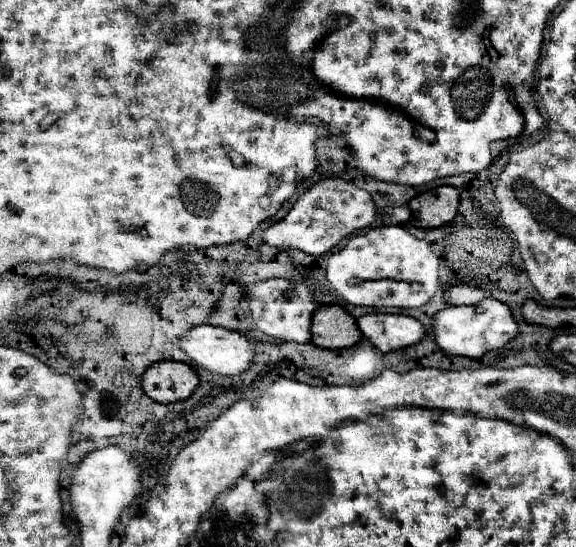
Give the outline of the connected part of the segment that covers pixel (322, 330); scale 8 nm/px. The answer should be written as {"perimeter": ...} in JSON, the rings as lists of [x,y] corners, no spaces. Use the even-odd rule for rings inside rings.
{"perimeter":[[[321,305],[313,315],[311,333],[311,343],[323,349],[345,349],[357,345],[363,339],[355,317],[351,317],[339,305]]]}

